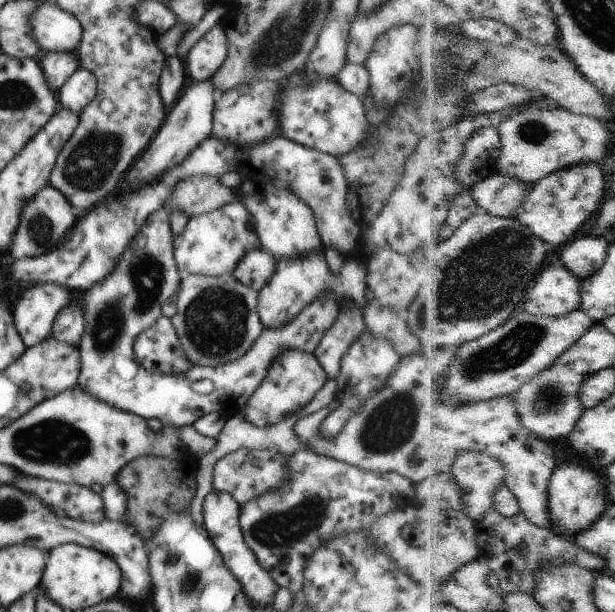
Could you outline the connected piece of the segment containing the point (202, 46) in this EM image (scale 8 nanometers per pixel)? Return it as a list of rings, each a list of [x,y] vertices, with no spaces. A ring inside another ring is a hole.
[[[215,26],[201,36],[187,56],[187,70],[194,81],[208,80],[221,67],[228,52],[223,28]]]

